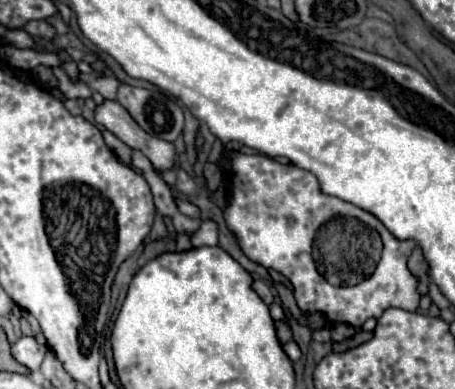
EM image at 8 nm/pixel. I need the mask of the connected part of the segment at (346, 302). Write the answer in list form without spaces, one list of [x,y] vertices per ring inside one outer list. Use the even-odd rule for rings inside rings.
[[[233,151],[229,155],[231,169],[231,201],[223,211],[227,229],[237,239],[241,251],[255,263],[267,269],[283,273],[295,287],[297,305],[311,313],[321,311],[331,323],[347,323],[361,327],[369,317],[379,319],[389,307],[399,307],[405,311],[417,311],[419,293],[417,279],[407,269],[407,257],[415,249],[415,241],[395,239],[385,225],[371,213],[345,203],[337,197],[323,195],[317,189],[317,177],[297,165],[281,165],[265,155],[243,155]],[[293,181],[313,181],[313,183],[293,183]],[[329,205],[329,207],[327,207]],[[331,215],[357,217],[369,227],[377,229],[383,239],[383,255],[375,273],[355,287],[333,287],[315,269],[311,247],[315,231]]]

